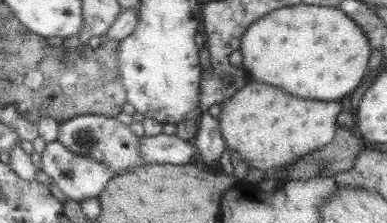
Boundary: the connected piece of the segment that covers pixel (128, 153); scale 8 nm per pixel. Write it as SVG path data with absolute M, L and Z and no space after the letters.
M82 114L60 123L57 141L72 153L102 162L110 166L114 172L124 173L143 165L140 139L129 126L117 120L116 117Z

